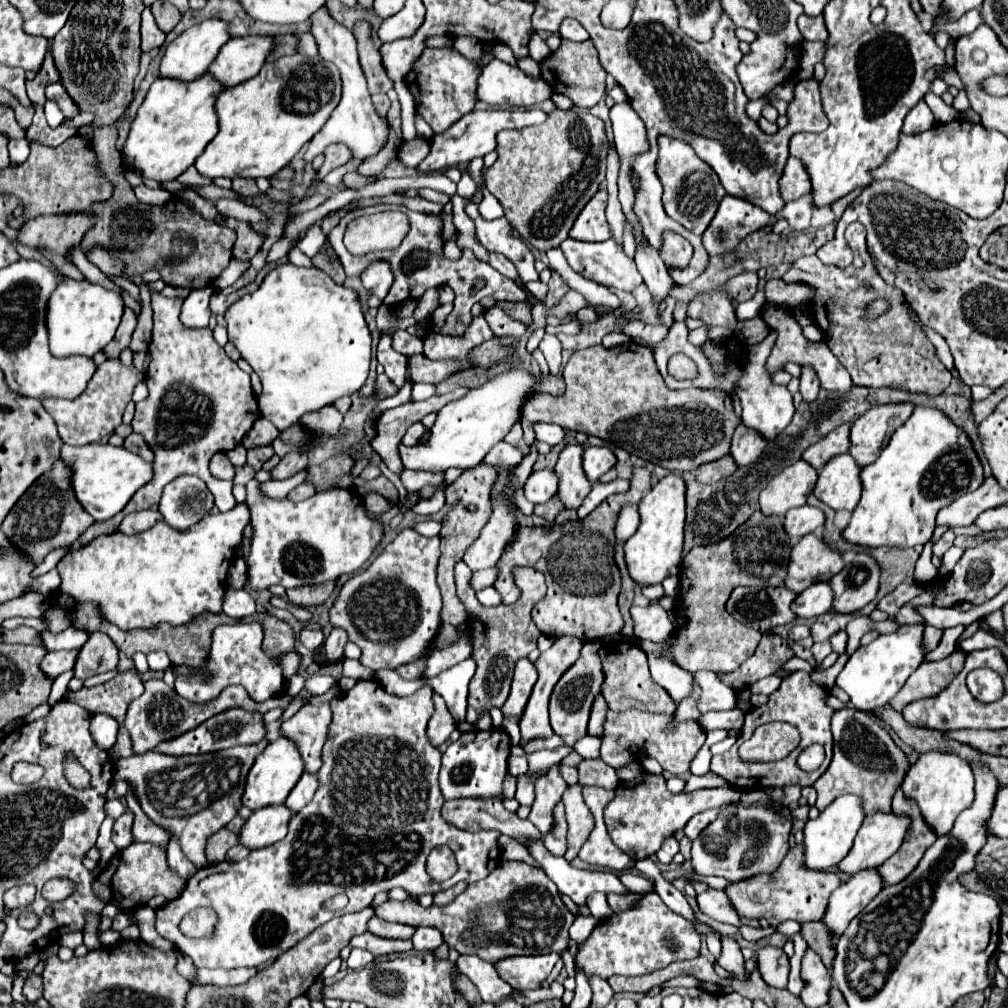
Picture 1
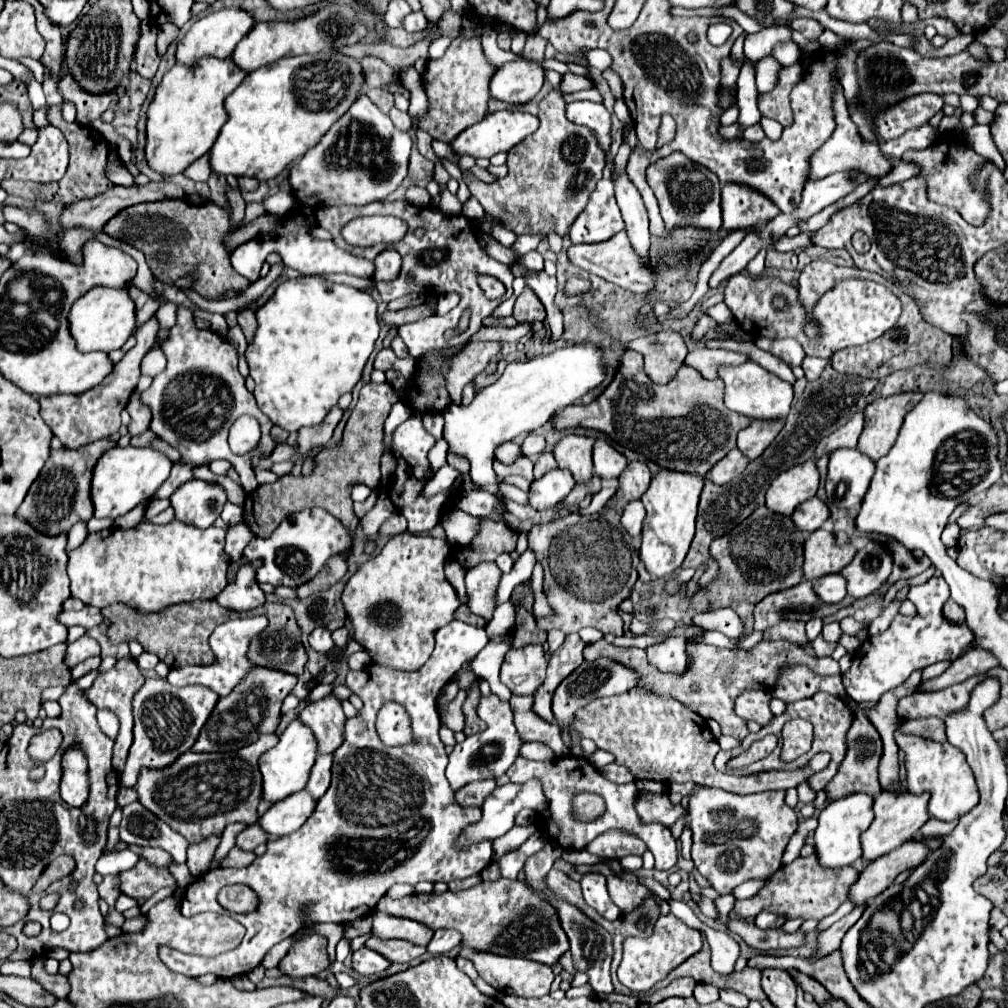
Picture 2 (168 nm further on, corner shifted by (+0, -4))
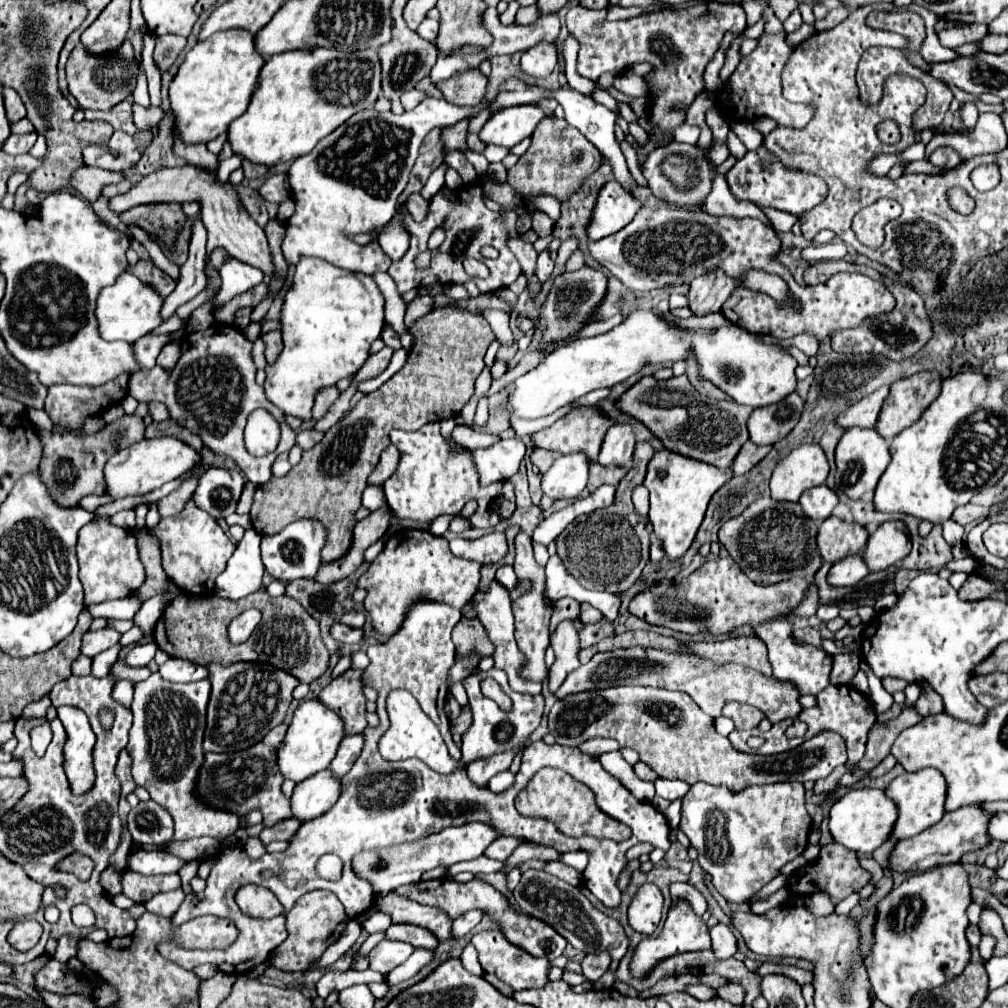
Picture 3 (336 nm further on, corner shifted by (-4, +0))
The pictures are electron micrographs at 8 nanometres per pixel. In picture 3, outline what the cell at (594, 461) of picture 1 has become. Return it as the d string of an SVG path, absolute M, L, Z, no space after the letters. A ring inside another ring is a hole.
M613 424L601 444L597 462L603 466L627 468L631 464L633 450L635 450L635 436L631 432L631 426Z

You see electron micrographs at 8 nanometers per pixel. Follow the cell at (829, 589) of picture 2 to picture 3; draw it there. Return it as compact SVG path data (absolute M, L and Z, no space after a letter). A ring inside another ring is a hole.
M861 554L845 558L841 562L835 562L827 574L827 582L831 586L855 586L861 578L865 578L869 572L865 568L865 562Z

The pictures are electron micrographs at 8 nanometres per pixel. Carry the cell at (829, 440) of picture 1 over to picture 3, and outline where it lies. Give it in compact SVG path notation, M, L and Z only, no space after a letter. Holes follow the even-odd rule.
M881 386L879 390L875 390L873 394L869 394L867 398L859 400L857 404L849 406L843 414L837 416L835 424L841 430L849 430L849 428L873 428L879 416L879 410L883 406L883 400L887 396L889 388Z

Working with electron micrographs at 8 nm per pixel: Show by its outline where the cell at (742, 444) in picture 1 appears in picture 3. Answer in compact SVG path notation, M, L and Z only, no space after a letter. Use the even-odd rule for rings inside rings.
M797 392L789 394L785 400L755 408L749 418L749 440L763 446L763 444L775 444L781 438L785 438L793 426L797 424L803 410L803 400L797 396Z

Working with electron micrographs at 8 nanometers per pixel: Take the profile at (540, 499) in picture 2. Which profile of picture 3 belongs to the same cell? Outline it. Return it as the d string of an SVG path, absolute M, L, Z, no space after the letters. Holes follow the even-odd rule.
M585 454L557 458L541 478L543 494L553 500L581 496L587 486L587 468L589 460Z

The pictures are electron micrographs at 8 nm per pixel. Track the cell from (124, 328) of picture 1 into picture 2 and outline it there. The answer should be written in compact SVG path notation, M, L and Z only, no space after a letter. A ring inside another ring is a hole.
M131 286L129 288L129 294L137 306L137 326L141 326L141 322L147 322L159 308L159 300L153 298L151 294L143 292L141 288L137 286Z

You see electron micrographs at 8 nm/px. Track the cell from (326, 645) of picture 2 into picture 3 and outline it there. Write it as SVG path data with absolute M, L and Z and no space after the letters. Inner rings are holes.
M335 622L335 624L331 626L329 634L331 634L331 638L337 640L339 644L357 644L357 642L361 640L361 636L363 636L363 630L361 630L361 628L355 630L355 628L349 628L349 626L345 626L345 624Z

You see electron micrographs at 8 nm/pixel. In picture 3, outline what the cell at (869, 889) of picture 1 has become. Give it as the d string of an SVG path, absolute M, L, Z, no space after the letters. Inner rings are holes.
M965 806L953 812L945 812L945 816L931 828L923 830L921 834L899 840L897 846L891 850L887 866L897 872L925 872L937 864L951 864L961 860L963 854L971 850L979 850L987 844L987 822L991 814L983 812L979 806Z

